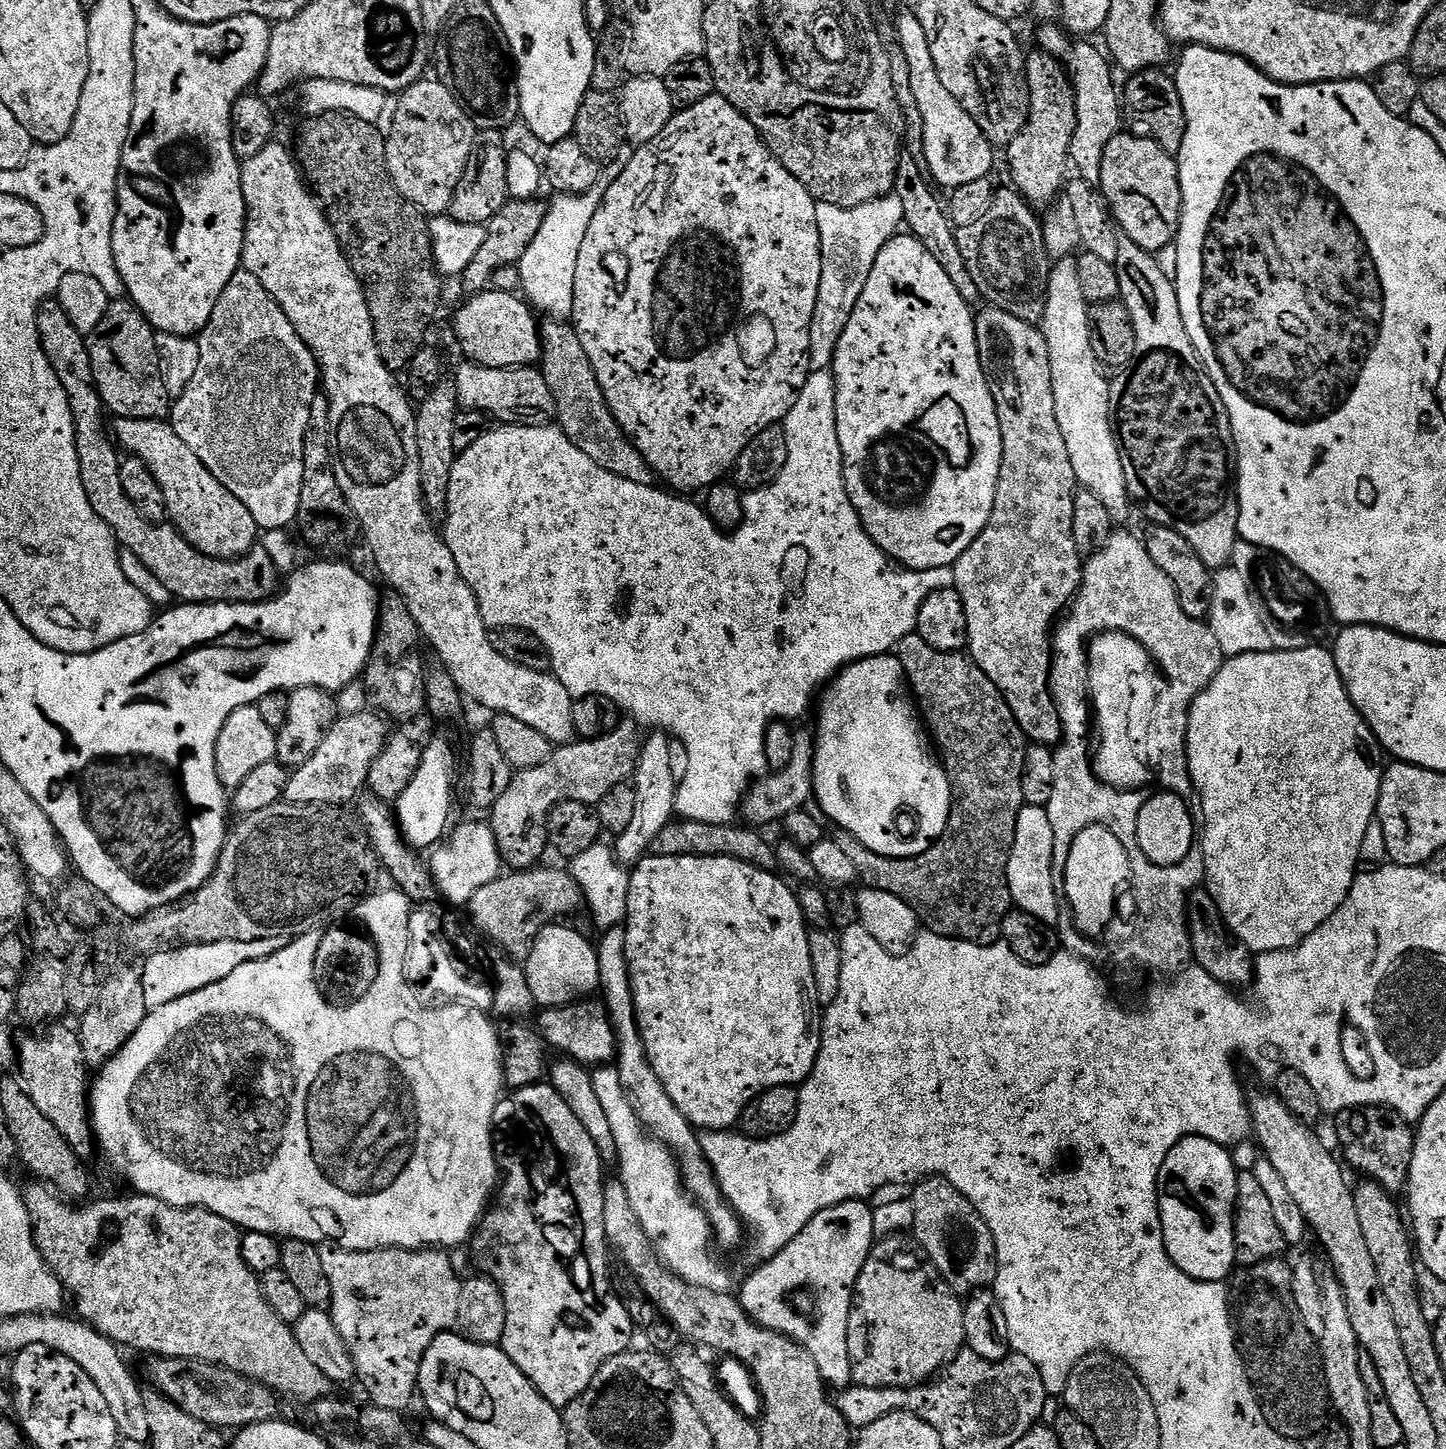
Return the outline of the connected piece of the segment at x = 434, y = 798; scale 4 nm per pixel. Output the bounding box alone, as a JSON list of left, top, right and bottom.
[394,740,456,850]

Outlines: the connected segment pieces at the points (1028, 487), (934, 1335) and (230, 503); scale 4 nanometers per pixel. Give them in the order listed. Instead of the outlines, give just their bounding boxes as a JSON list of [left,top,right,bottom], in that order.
[[952,306,1084,746],[846,1234,963,1388],[115,419,258,560]]

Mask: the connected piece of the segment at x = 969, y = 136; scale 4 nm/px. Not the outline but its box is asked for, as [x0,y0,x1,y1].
[894,10,994,190]

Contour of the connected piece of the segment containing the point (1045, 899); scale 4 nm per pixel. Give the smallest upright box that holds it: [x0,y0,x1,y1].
[1008,804,1061,925]

